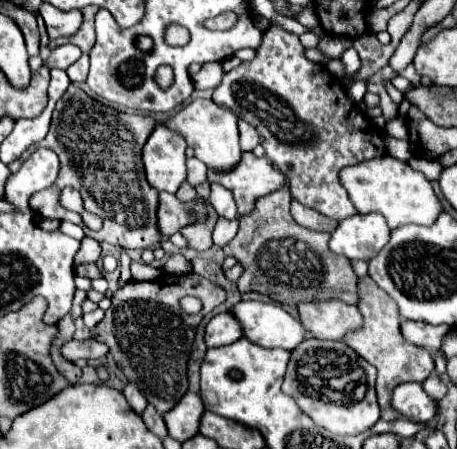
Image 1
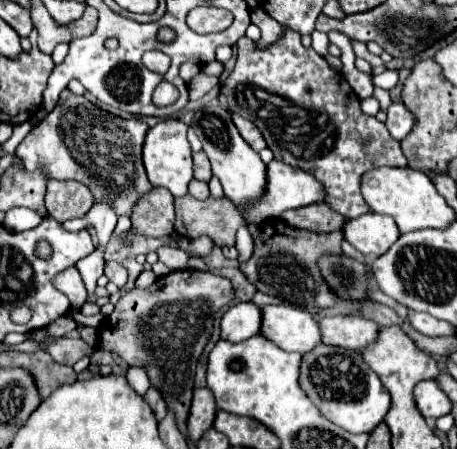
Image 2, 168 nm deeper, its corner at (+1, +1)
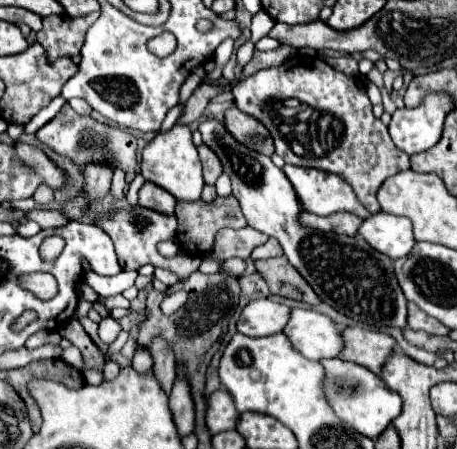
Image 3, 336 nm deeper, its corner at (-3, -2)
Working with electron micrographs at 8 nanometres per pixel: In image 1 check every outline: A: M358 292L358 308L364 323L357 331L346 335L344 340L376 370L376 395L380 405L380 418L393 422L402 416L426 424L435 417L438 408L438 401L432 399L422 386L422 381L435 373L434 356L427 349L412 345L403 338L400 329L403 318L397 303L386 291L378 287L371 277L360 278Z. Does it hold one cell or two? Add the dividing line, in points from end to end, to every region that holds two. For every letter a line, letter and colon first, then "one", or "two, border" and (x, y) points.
A: two, border (421, 383), (415, 381), (402, 382), (392, 391), (390, 403), (400, 416)

